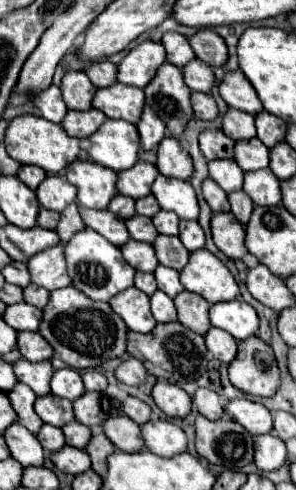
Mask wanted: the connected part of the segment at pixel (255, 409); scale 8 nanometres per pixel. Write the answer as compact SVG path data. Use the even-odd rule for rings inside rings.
M240 398L230 400L224 410L230 418L234 418L238 424L242 424L252 436L262 436L274 430L274 420L270 410L266 410L260 402Z

